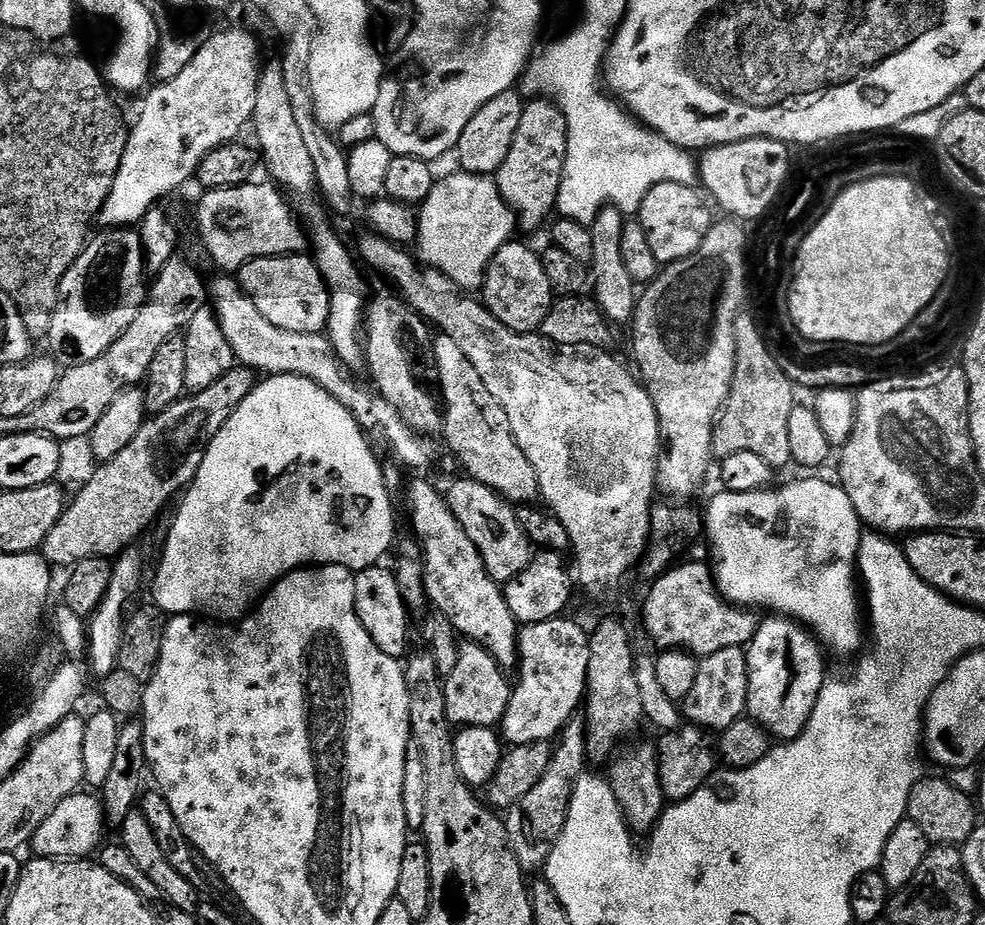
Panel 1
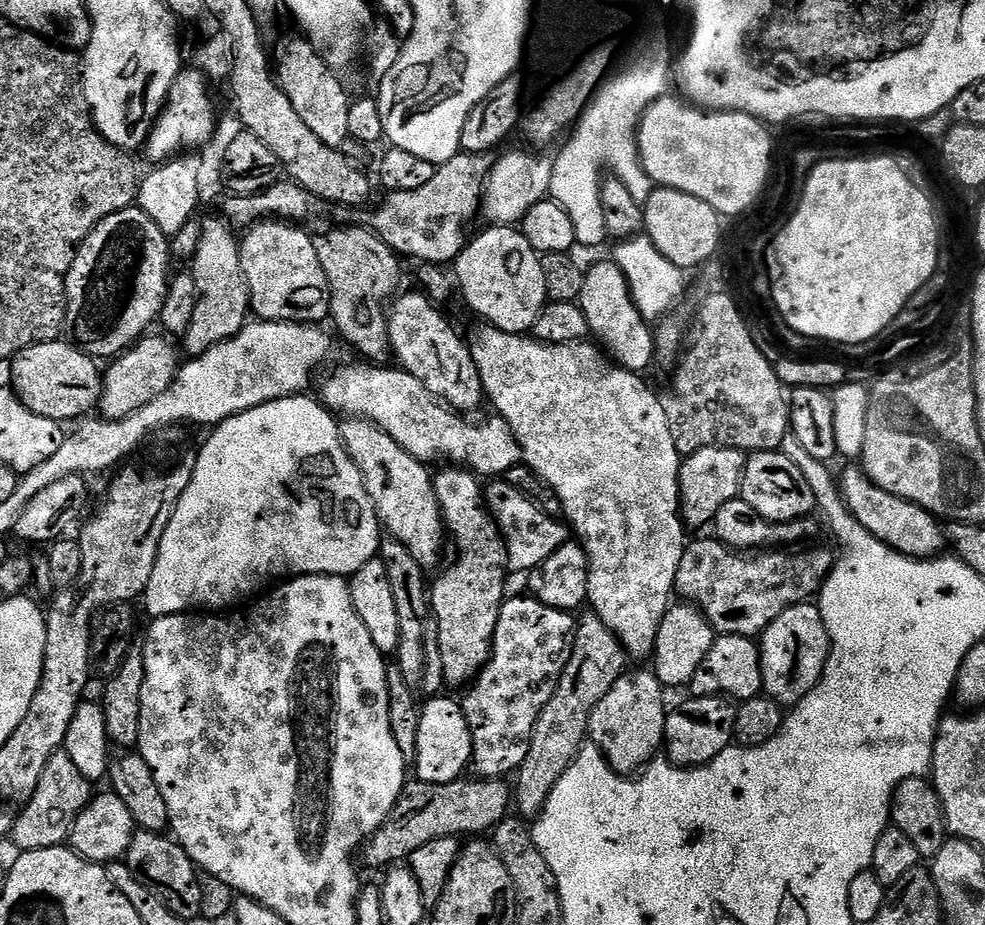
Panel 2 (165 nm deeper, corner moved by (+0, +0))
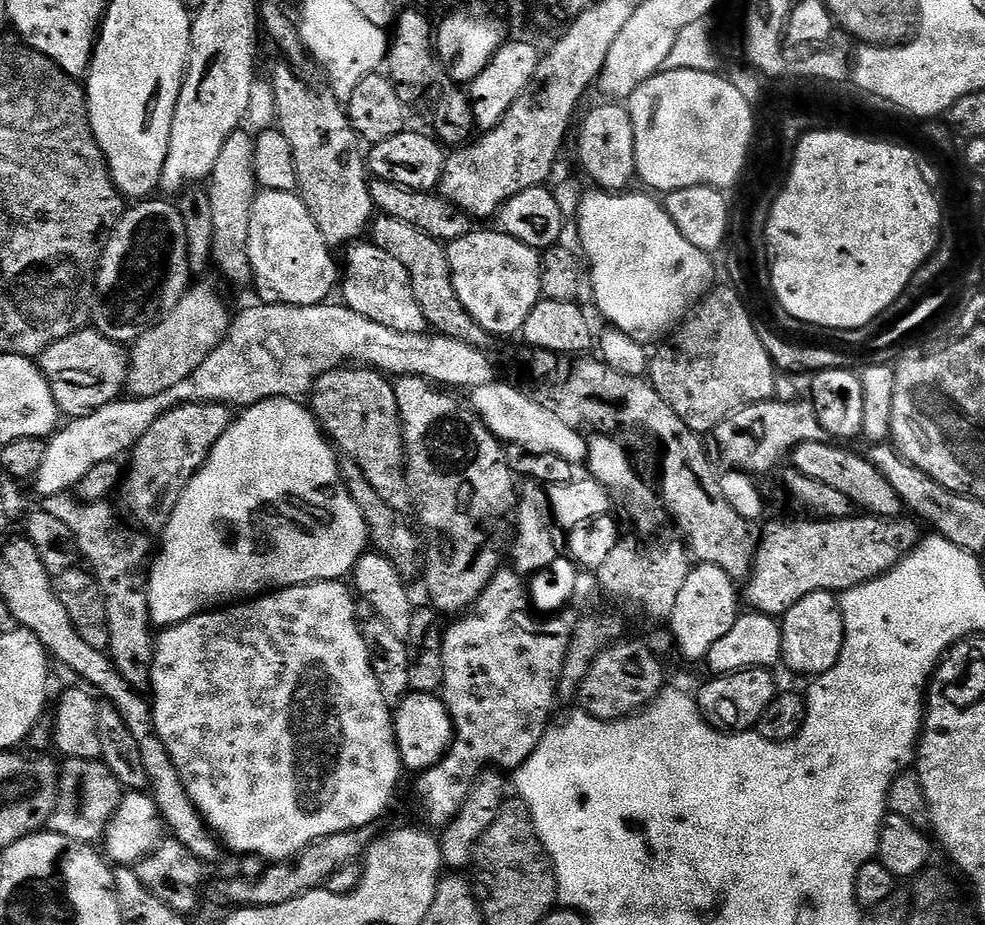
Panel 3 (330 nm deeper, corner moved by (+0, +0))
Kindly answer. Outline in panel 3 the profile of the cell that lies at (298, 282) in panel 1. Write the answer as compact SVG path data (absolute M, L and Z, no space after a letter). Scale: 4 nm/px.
M260 190L257 191L254 198L254 206L250 210L250 238L248 239L248 253L250 254L250 266L252 267L252 278L254 281L254 289L261 297L259 298L265 304L288 304L294 308L305 308L306 306L314 306L315 304L325 303L329 299L328 296L332 292L332 287L338 284L338 264L332 261L333 249L322 238L322 234L318 230L318 226L314 222L314 218L310 214L310 210L304 205L304 201L300 199L296 192L279 192L278 190Z

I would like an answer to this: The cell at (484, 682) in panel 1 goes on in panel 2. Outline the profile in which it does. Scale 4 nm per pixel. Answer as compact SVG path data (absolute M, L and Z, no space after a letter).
M444 466L439 473L434 476L434 483L436 485L436 497L440 503L440 512L444 516L444 527L447 535L456 539L456 548L460 553L456 556L456 564L452 564L436 581L431 581L430 584L430 612L431 615L438 622L438 647L442 650L442 670L444 671L444 683L449 689L460 688L471 685L479 676L480 671L488 665L488 660L492 656L492 639L494 638L494 630L498 626L498 614L500 613L500 605L506 599L506 591L504 592L504 572L508 568L508 551L506 550L506 542L504 536L500 532L499 526L496 524L495 518L492 517L488 510L487 503L484 498L485 485L482 483L481 477L477 476L475 472L469 470L464 466Z

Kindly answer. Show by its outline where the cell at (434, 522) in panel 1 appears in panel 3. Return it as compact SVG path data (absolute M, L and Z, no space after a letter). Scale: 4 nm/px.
M345 366L322 374L310 393L311 411L314 413L327 439L349 460L358 462L362 474L378 490L378 498L385 502L395 501L396 492L407 493L408 482L404 479L404 431L400 429L400 411L396 401L393 381L375 368Z

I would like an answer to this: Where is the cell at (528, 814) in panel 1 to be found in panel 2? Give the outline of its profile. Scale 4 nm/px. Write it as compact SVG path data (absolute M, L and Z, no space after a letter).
M595 614L587 615L579 617L566 670L562 670L562 678L554 690L554 698L550 698L542 714L538 714L526 762L522 762L514 776L514 804L517 809L520 807L519 815L524 818L540 815L550 798L550 790L558 786L558 778L566 774L566 770L589 739L588 716L594 706L602 702L602 698L606 698L610 686L614 686L614 682L618 682L618 678L629 667L630 657L620 645L620 639L608 629L602 618Z

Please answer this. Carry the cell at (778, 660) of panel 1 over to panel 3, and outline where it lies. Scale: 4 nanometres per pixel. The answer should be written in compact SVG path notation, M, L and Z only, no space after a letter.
M815 592L806 594L802 602L785 612L780 624L782 634L783 667L797 672L800 676L815 678L838 662L838 654L842 654L842 642L844 641L844 619L840 613L840 601L833 593Z

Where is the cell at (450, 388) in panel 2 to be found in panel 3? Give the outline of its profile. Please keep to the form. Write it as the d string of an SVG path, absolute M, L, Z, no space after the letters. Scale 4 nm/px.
M371 242L353 243L347 252L348 261L342 264L342 288L344 284L342 300L346 307L362 314L362 318L370 318L370 322L390 326L390 330L413 331L412 320L423 321L424 315L418 306L418 298L414 298L414 290L410 283L410 274L406 274L406 266L390 258L386 250Z

